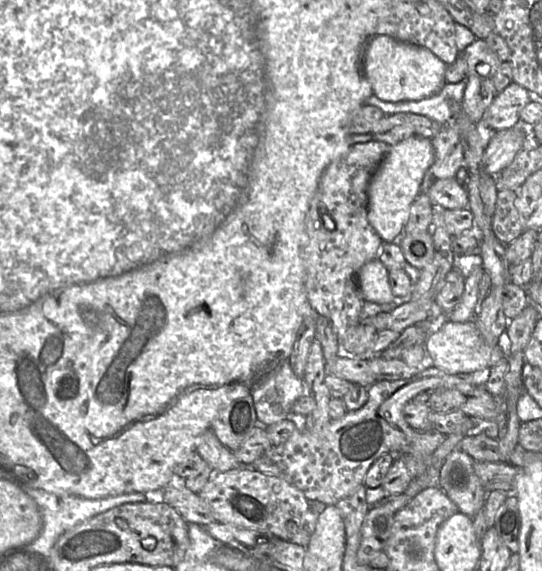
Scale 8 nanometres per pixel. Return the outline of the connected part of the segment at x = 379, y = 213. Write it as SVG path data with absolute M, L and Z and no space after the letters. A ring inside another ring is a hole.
M413 137L391 147L391 150L373 174L368 186L368 212L370 225L383 243L393 243L403 236L410 210L419 196L427 170L435 160L431 138Z

